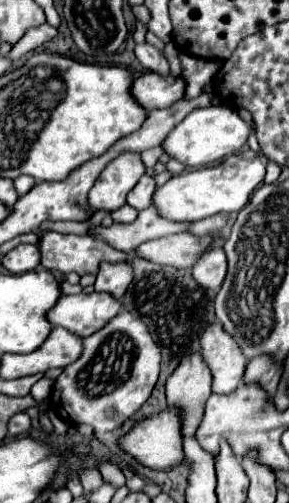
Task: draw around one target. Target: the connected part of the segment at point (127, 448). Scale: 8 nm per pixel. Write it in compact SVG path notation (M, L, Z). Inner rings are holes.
M168 407L166 411L138 421L126 435L118 437L118 445L124 453L132 455L138 463L142 463L148 469L170 471L172 467L186 463L186 457L182 453L182 419L178 409L174 407Z

